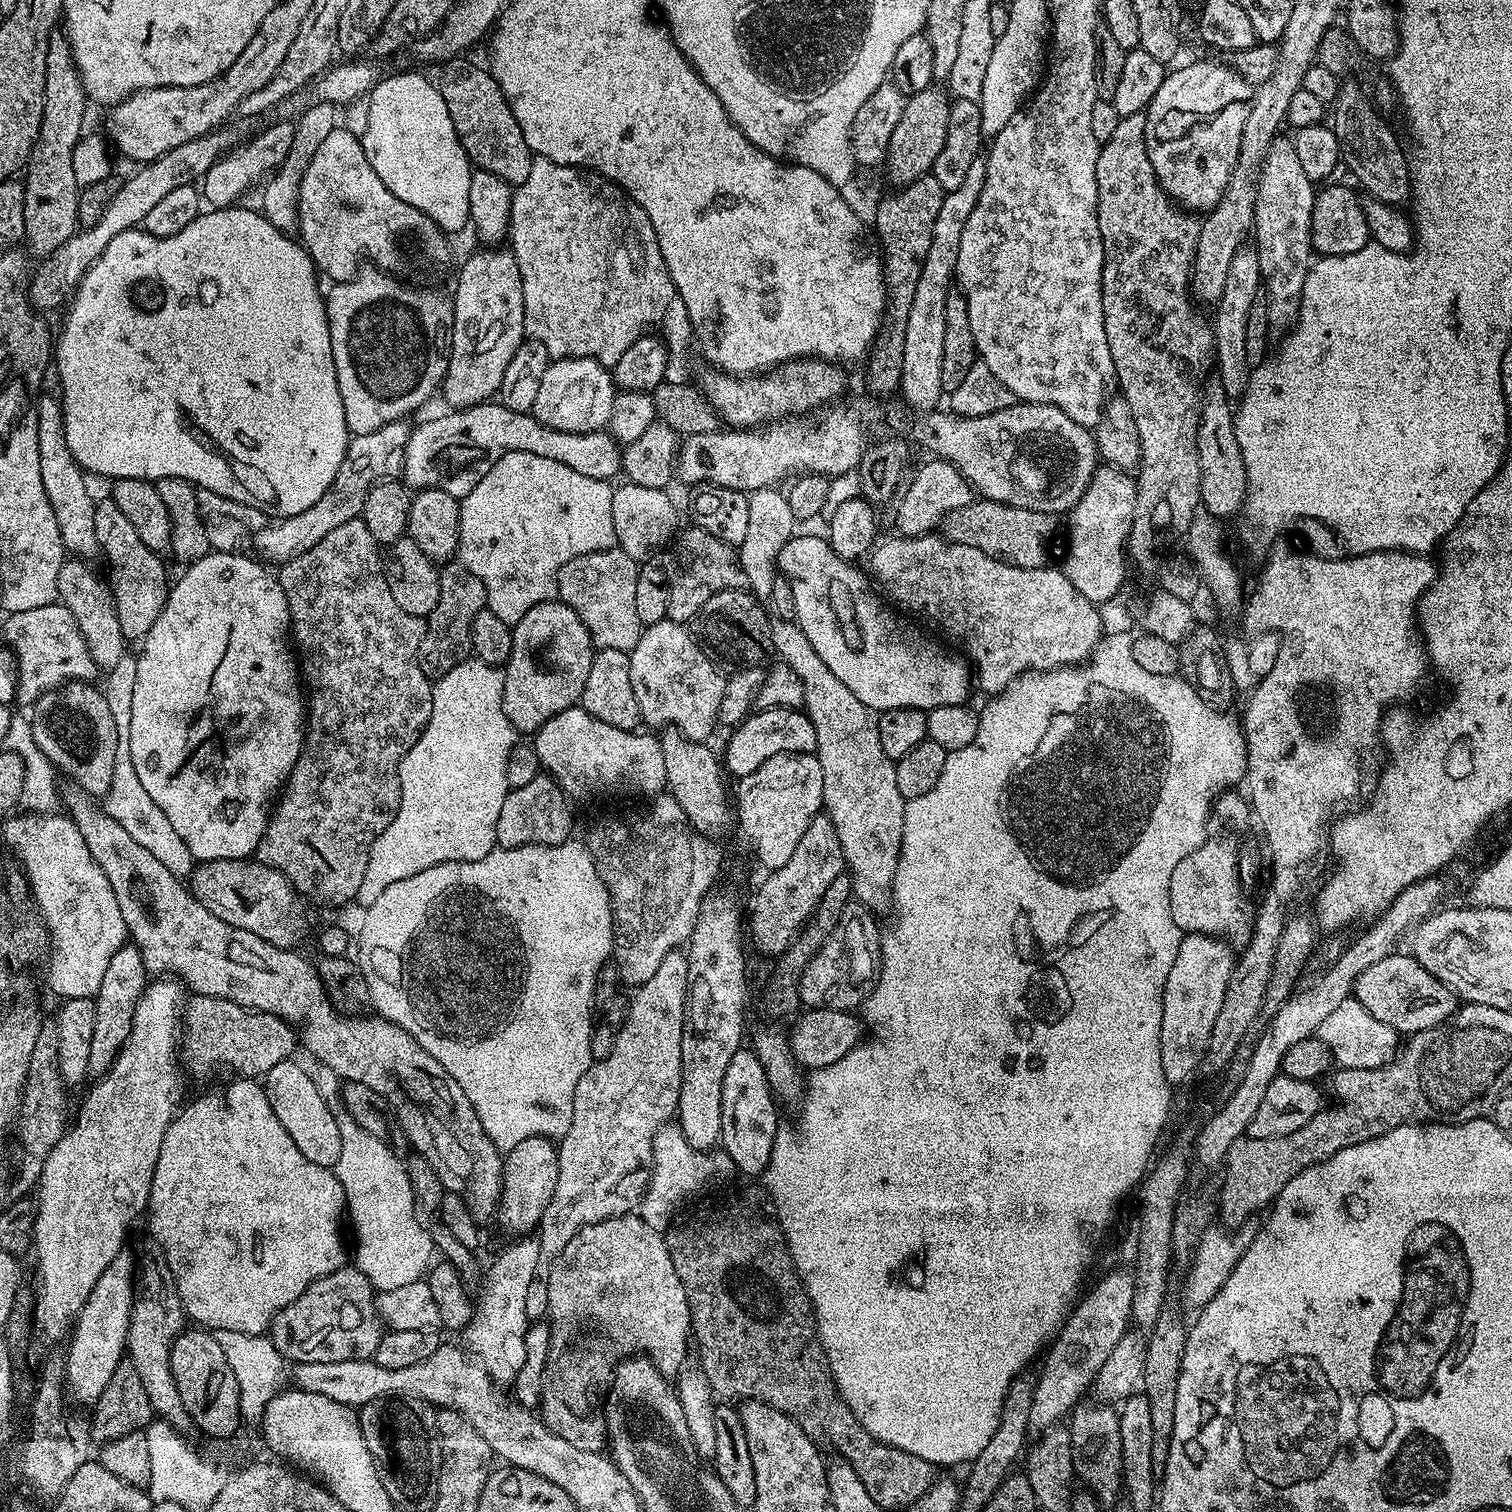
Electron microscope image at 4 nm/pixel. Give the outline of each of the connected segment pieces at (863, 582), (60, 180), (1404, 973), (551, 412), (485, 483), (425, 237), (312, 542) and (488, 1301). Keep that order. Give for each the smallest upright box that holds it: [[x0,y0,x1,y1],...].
[[776,535,970,713],[22,30,90,258],[1354,954,1458,1034],[531,358,617,432],[456,452,617,626],[297,126,449,282],[250,419,410,566],[463,1234,539,1386]]

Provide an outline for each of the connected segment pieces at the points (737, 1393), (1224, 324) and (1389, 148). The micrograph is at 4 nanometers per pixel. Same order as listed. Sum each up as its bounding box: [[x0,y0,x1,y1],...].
[[664,1187,937,1510],[1212,244,1262,400],[1332,80,1412,206]]

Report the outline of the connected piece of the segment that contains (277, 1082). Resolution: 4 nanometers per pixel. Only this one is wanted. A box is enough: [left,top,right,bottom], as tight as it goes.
[262,1058,341,1168]

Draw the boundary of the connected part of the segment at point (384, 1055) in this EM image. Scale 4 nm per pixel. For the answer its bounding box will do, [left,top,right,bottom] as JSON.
[62,786,504,1226]

